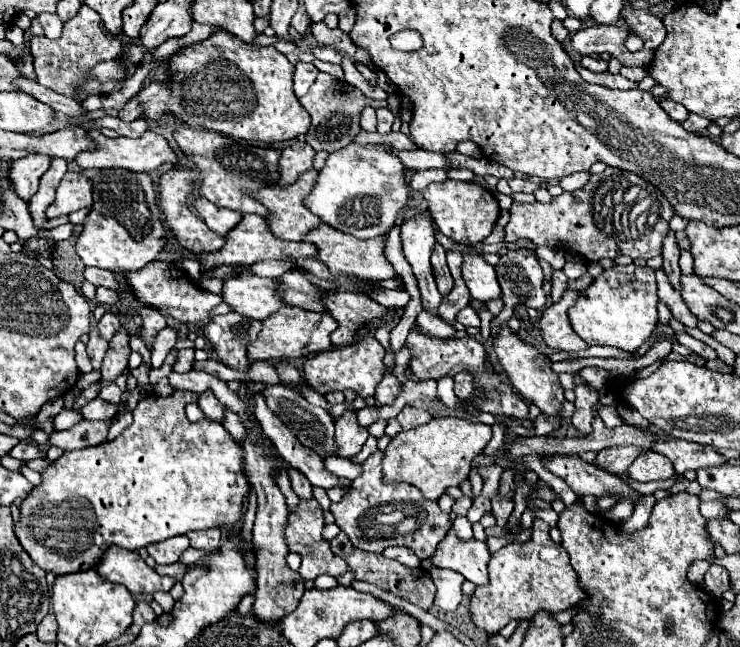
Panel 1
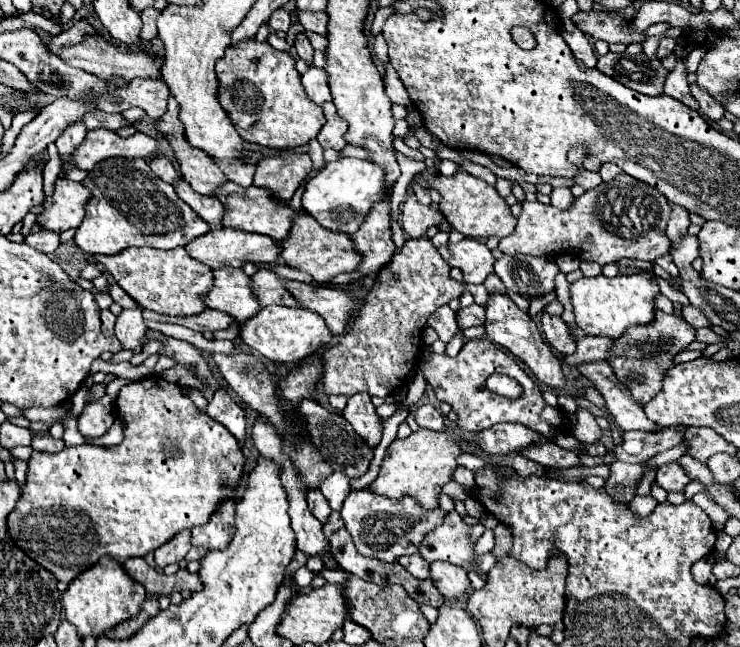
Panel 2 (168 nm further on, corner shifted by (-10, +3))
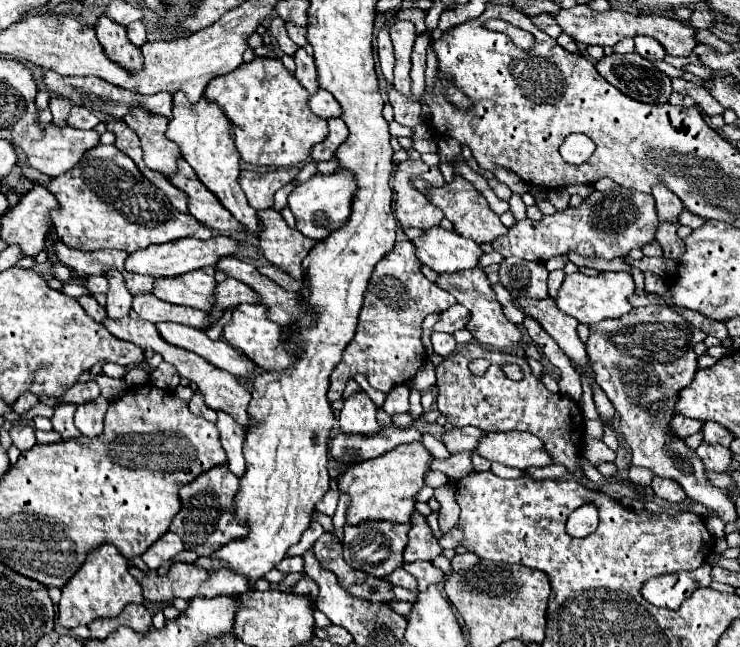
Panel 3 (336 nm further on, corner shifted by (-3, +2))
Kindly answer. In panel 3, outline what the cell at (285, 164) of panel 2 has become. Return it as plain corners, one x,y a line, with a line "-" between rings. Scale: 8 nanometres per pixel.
279,167
273,171
251,171
245,169
241,171
241,187
247,195
247,201
253,209
261,211
261,209
269,209
273,207
273,195
287,185
289,181
293,181
297,177
299,169
297,167

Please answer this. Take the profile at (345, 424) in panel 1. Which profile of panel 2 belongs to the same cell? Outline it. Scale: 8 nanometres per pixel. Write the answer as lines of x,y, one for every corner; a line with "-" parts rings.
354,394
342,410
342,416
362,438
366,438
366,442
370,442
370,446
378,446
382,438
382,420
370,402
370,394

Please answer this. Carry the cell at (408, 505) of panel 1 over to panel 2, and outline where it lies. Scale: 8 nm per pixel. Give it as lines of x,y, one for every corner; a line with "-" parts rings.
370,490
350,492
342,506
342,520
350,532
358,554
366,558
376,558
380,562
396,562
400,556
416,554
422,538
442,524
444,512
440,508
422,510
412,498
402,498
402,502
390,502
390,498
378,498

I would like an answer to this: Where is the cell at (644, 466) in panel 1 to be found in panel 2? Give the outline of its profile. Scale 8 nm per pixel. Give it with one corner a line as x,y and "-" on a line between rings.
676,462
660,466
656,474
656,484
660,484
668,492
682,492
688,486
688,482
690,480
686,478
686,474
682,474
682,468

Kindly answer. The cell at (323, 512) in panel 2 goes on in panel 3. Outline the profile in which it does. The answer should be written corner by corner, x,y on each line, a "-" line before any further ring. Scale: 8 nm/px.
313,519
313,521
311,521
311,527
301,535
301,541
299,541
297,545
293,545
293,547
287,551
287,555
303,555
323,533
325,533
325,529
317,523
317,519

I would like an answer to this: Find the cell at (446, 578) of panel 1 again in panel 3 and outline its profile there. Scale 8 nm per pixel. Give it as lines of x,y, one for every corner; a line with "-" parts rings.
419,561
419,563
403,563
403,567
417,577
419,591
425,591
429,585
439,585
445,581
445,573
435,567
431,561

